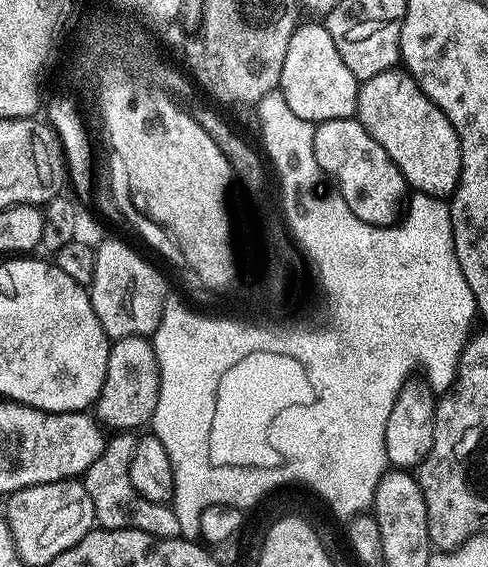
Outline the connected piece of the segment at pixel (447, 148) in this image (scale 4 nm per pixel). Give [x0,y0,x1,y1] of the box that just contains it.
[356,68,462,200]

